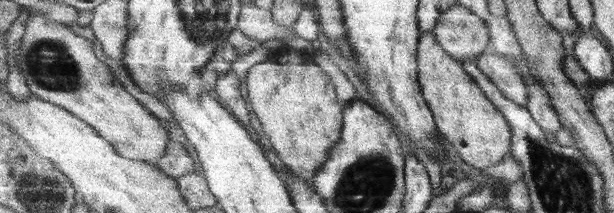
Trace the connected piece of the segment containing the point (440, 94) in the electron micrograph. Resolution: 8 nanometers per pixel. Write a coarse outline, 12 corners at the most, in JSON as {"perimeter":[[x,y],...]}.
{"perimeter":[[420,37],[423,97],[467,165],[511,155],[507,118],[443,49]]}

